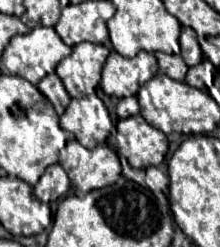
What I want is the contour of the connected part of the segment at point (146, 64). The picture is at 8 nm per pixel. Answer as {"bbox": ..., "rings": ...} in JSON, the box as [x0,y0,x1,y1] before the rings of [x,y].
{"bbox":[102,51,158,97],"rings":[[[112,51],[102,67],[102,89],[106,95],[130,97],[158,73],[158,61],[154,53],[140,51],[136,57],[122,57]]]}

